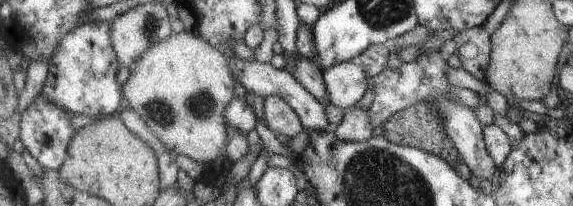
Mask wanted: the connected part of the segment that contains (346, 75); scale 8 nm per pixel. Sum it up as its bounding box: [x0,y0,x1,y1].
[324,61,370,109]

